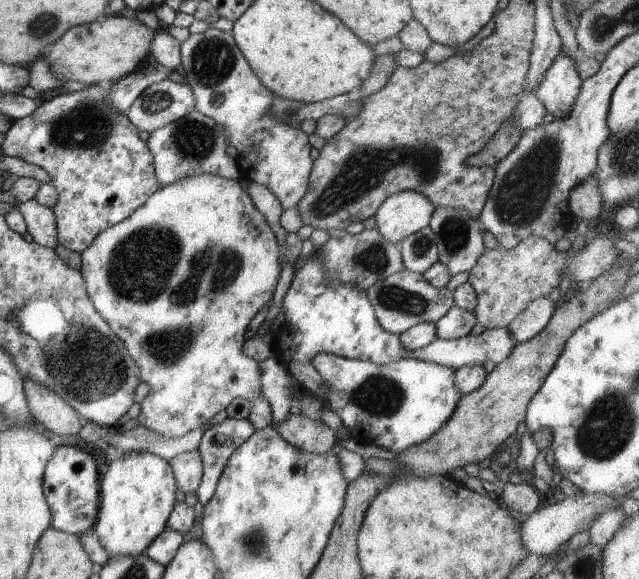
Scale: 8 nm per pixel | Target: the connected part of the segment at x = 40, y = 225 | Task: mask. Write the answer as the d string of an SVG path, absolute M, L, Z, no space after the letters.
M35 199L19 203L17 210L26 222L26 231L32 236L33 242L50 249L57 246L56 222L53 211Z

